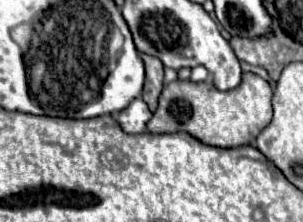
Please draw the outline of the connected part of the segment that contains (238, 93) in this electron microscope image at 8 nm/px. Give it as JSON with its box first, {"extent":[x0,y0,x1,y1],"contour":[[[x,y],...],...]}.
{"extent":[147,72,273,148],"contour":[[[245,72],[243,82],[235,90],[215,90],[211,82],[191,82],[191,80],[175,80],[169,82],[161,96],[159,106],[153,118],[147,124],[147,130],[153,134],[165,132],[179,132],[185,130],[203,144],[219,146],[219,148],[235,148],[253,144],[257,134],[271,122],[273,108],[271,108],[273,90],[267,80],[259,78],[257,74]]]}

